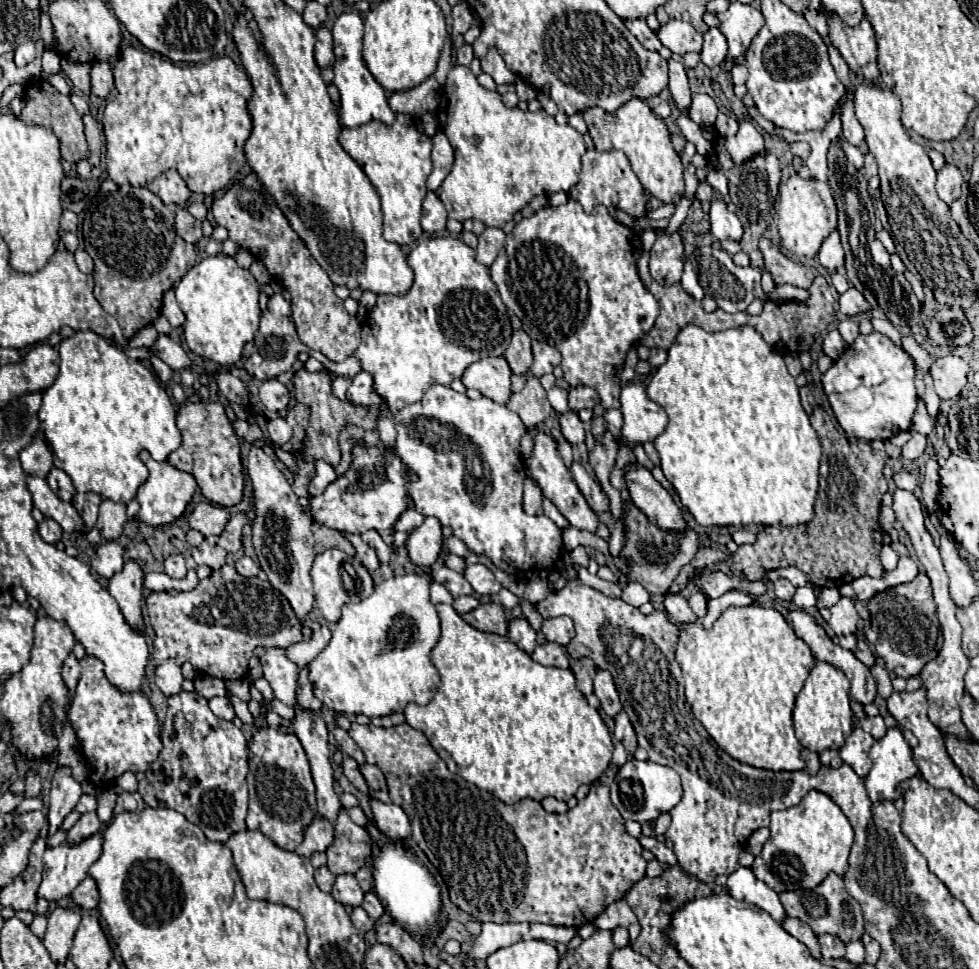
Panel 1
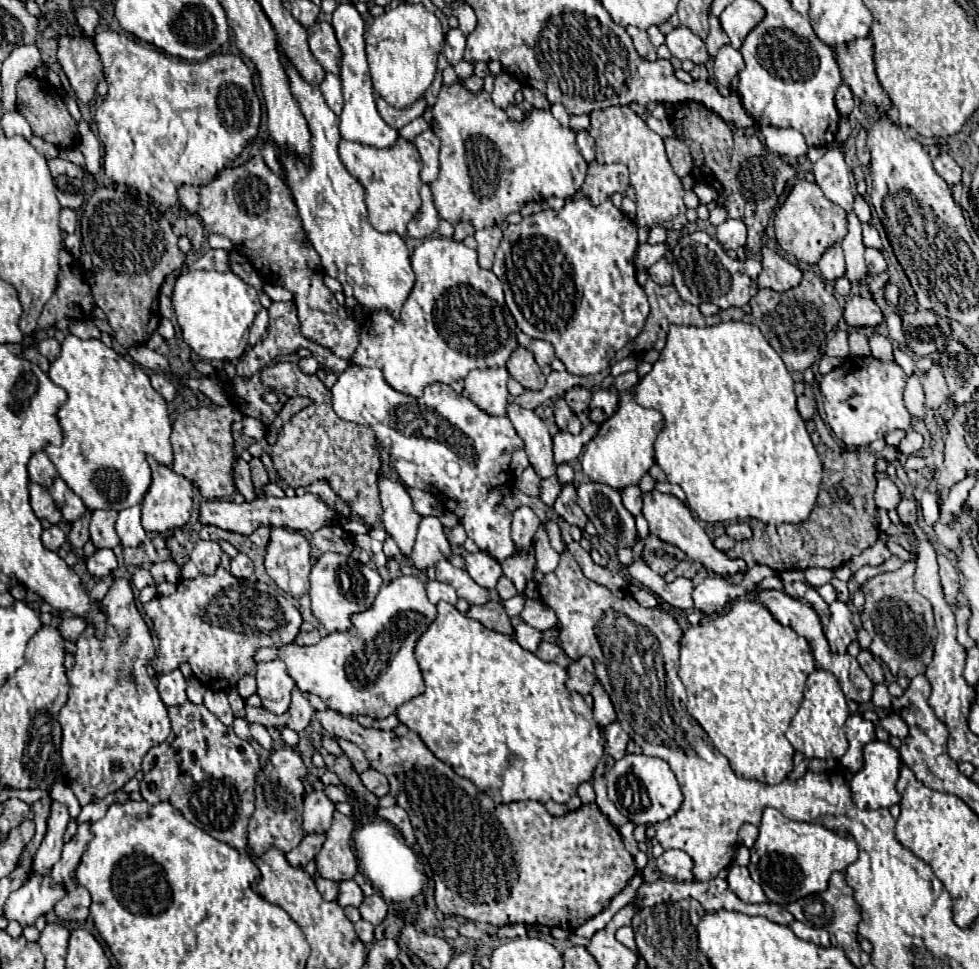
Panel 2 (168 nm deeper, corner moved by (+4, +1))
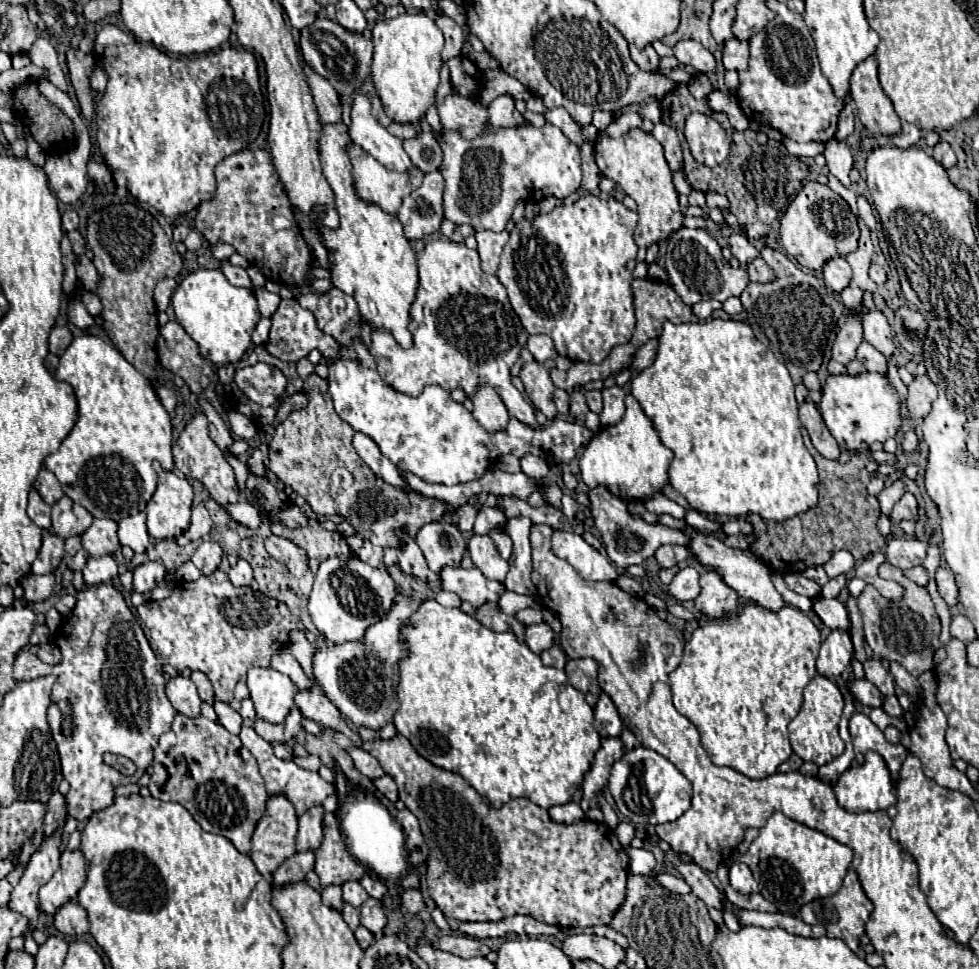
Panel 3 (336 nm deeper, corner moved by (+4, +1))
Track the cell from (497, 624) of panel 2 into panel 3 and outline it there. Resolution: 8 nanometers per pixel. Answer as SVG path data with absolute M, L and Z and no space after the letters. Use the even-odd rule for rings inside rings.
M484 603L482 607L478 607L476 619L492 631L512 631L520 641L524 641L524 629L526 627L522 623L518 623L516 617L502 613L496 603Z

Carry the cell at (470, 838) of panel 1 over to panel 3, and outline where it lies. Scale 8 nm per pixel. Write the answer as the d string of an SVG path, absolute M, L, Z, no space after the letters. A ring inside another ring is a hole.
M312 687L296 691L294 703L304 717L362 743L362 749L372 753L380 761L382 769L394 777L400 801L404 801L404 805L420 819L424 839L430 847L426 875L428 891L446 917L456 921L500 921L510 915L530 915L536 921L556 927L594 927L608 925L612 921L626 897L628 855L610 827L588 819L572 825L554 823L548 811L534 805L530 799L512 799L504 807L494 809L460 775L444 771L420 757L406 737L396 735L388 741L376 739L372 743L364 743L360 735L340 719L338 707L330 703L320 689Z

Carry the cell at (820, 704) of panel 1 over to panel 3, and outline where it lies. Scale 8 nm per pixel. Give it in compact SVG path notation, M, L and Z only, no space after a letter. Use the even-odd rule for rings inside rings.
M816 675L808 687L804 689L804 703L798 715L790 721L788 731L790 731L790 745L796 755L800 755L804 761L812 761L816 765L830 763L838 755L844 753L844 741L838 735L838 721L842 715L844 699L842 693L836 685L836 681Z

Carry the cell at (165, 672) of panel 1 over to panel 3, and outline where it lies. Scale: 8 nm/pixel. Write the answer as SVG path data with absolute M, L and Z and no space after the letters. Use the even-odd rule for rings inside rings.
M178 675L176 679L168 679L166 695L174 709L186 717L200 717L202 699L198 697L198 689L190 679Z

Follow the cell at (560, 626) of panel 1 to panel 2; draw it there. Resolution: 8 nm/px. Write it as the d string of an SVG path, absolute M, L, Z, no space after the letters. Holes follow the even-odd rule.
M526 599L526 607L524 611L520 613L520 619L524 623L528 623L530 627L538 629L538 631L546 631L546 629L552 629L558 625L558 619L556 619L556 613L544 605L542 601L532 601L532 599Z

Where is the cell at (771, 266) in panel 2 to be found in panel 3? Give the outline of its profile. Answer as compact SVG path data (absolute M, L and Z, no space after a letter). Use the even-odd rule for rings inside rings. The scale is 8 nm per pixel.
M756 257L748 265L748 275L750 275L750 281L758 281L758 283L766 283L766 281L772 281L774 279L770 267L764 263L762 257Z

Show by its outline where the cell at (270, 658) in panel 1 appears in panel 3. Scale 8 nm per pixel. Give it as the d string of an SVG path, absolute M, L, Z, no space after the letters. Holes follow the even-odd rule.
M252 667L248 671L248 689L256 707L256 717L268 723L282 723L294 707L296 685L288 675L270 667Z

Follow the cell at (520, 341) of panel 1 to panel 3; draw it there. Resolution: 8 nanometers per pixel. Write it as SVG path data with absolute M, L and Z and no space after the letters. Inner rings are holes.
M536 361L524 363L524 367L520 371L520 379L522 379L526 393L528 393L530 401L534 403L534 407L540 409L548 419L554 419L556 417L556 405L552 401L554 383L552 383L548 371Z

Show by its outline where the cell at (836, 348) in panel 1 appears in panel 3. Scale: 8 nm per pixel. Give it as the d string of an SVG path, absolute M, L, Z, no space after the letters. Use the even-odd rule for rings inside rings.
M848 317L846 325L839 330L832 345L832 359L846 365L856 357L856 349L862 343L862 325L858 317Z

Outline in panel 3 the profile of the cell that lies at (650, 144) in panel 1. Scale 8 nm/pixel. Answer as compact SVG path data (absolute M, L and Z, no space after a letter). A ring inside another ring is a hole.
M632 129L618 139L602 137L596 143L596 163L604 177L616 181L638 205L638 227L634 239L638 247L650 247L668 239L676 229L682 227L682 213L678 205L678 193L672 183L672 171L664 159L662 145L642 129Z

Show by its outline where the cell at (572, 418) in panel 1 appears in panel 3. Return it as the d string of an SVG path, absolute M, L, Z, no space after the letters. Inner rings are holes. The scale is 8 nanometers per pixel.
M556 389L556 391L554 391L554 403L556 403L556 407L558 407L558 415L560 415L560 417L568 415L570 397L568 397L568 393L566 393L564 389Z

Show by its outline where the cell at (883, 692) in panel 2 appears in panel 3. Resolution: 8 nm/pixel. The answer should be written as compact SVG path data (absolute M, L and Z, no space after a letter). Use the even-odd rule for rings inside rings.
M892 695L892 697L886 697L886 701L884 701L884 711L890 715L890 717L896 717L896 719L902 719L902 707L900 707L900 703L898 703L898 699Z

